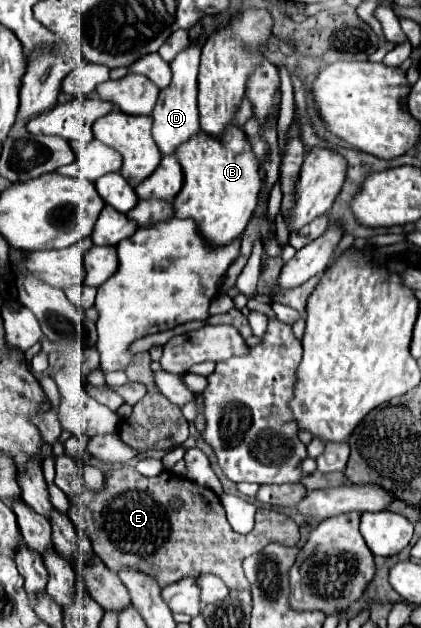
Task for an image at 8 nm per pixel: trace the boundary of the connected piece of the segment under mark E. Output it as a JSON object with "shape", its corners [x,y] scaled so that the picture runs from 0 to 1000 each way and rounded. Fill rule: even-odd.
{"shape":[[[268,748],[254,755],[249,777],[230,787],[197,777],[197,803],[164,809],[192,854],[211,854],[221,879],[264,904],[330,904],[354,917],[368,917],[378,933],[411,930],[435,917],[515,914],[534,930],[553,936],[587,936],[577,917],[577,892],[596,879],[625,876],[639,863],[667,863],[701,869],[710,863],[710,841],[601,841],[591,850],[549,844],[520,790],[454,764],[420,761],[420,755],[392,748],[368,761],[335,758],[325,748]],[[420,790],[435,796],[430,812],[406,812],[401,796]]]}

